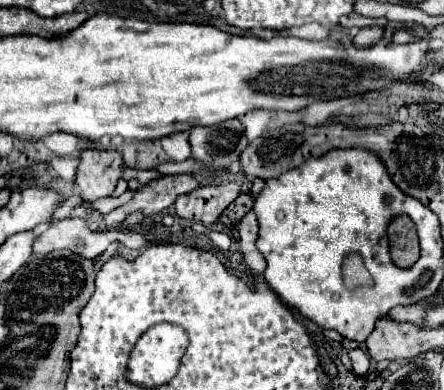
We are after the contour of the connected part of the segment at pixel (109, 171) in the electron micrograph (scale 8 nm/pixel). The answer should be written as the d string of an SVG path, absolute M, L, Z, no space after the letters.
M85 149L77 171L75 185L85 201L109 197L121 177L123 157L119 151Z

